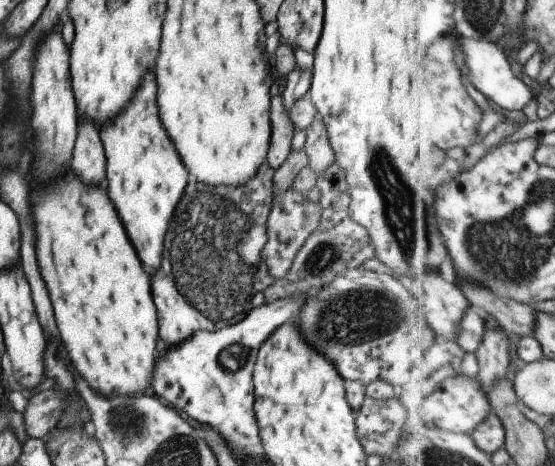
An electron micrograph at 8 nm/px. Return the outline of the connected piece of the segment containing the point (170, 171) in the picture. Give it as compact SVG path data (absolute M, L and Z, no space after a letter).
M147 71L139 83L139 89L135 91L135 97L131 103L127 103L127 109L99 129L99 139L105 151L107 195L115 205L119 219L123 221L137 257L151 269L157 269L161 261L163 235L167 231L175 203L187 183L187 171L159 123L155 93L153 75Z

